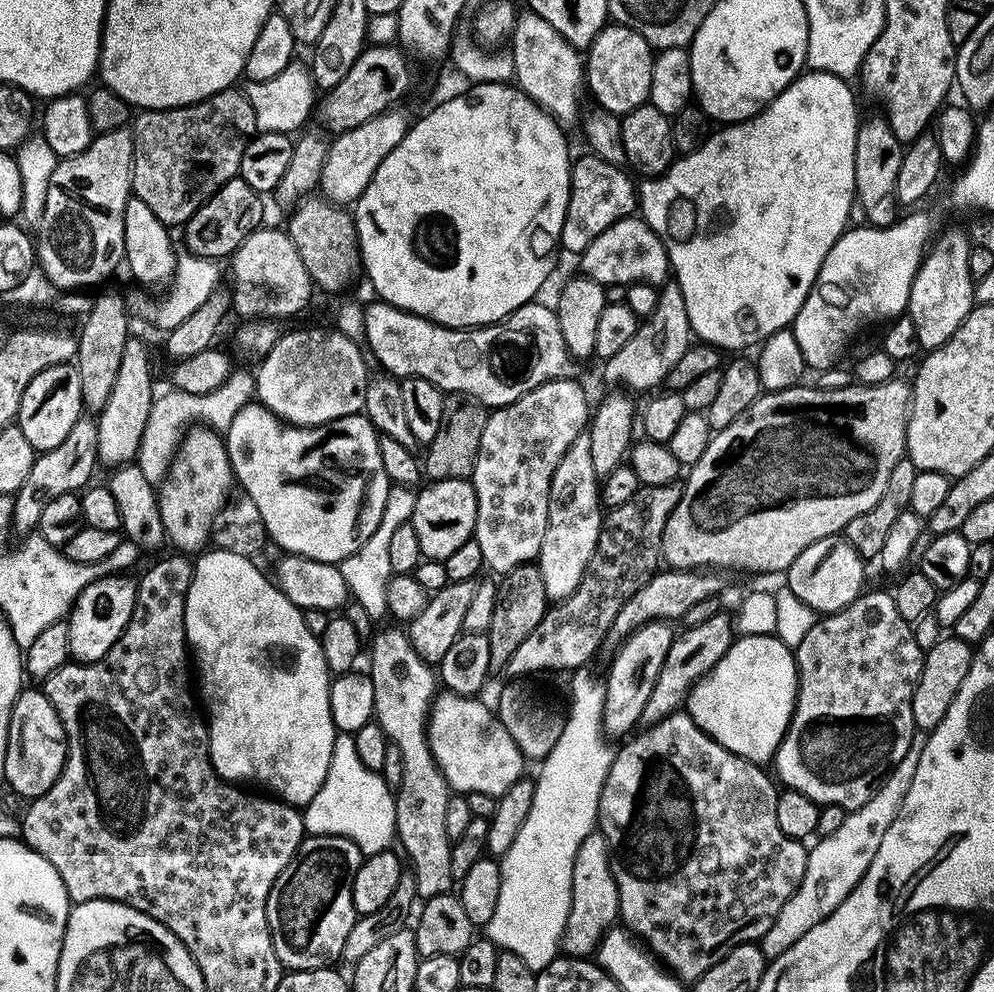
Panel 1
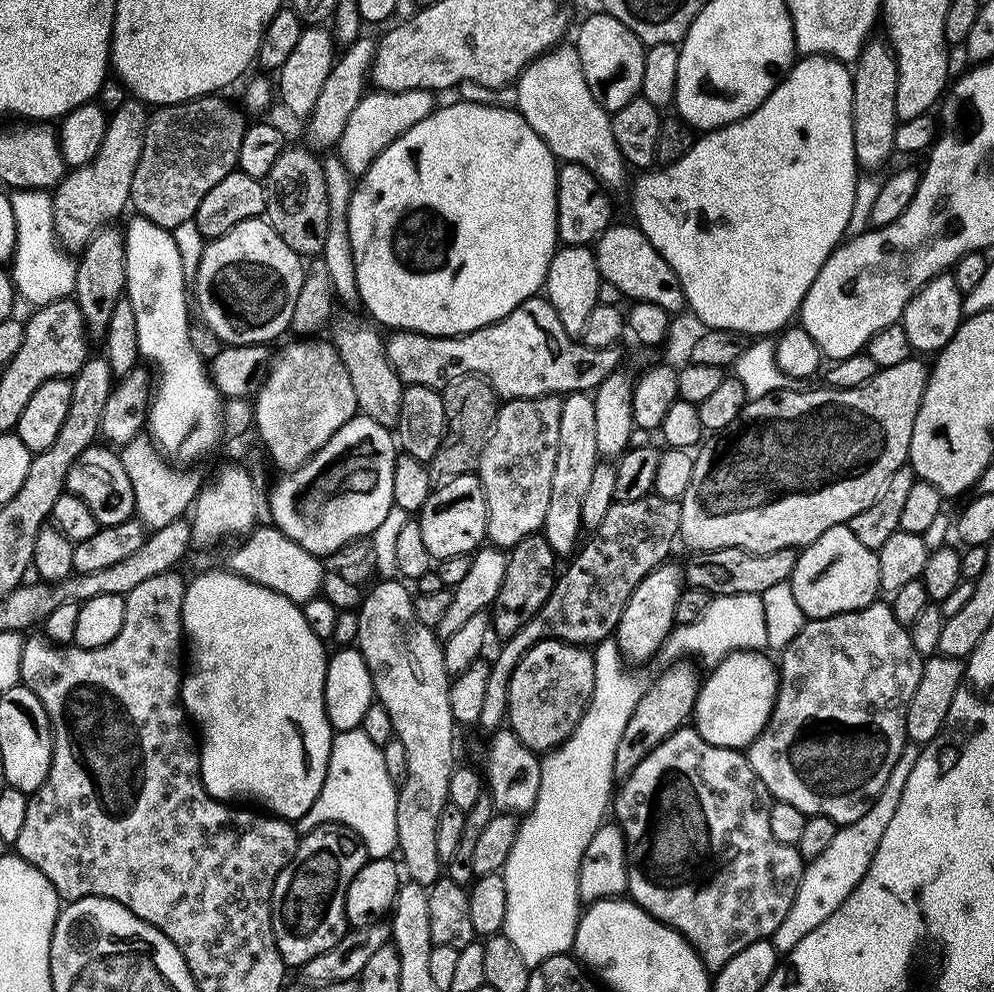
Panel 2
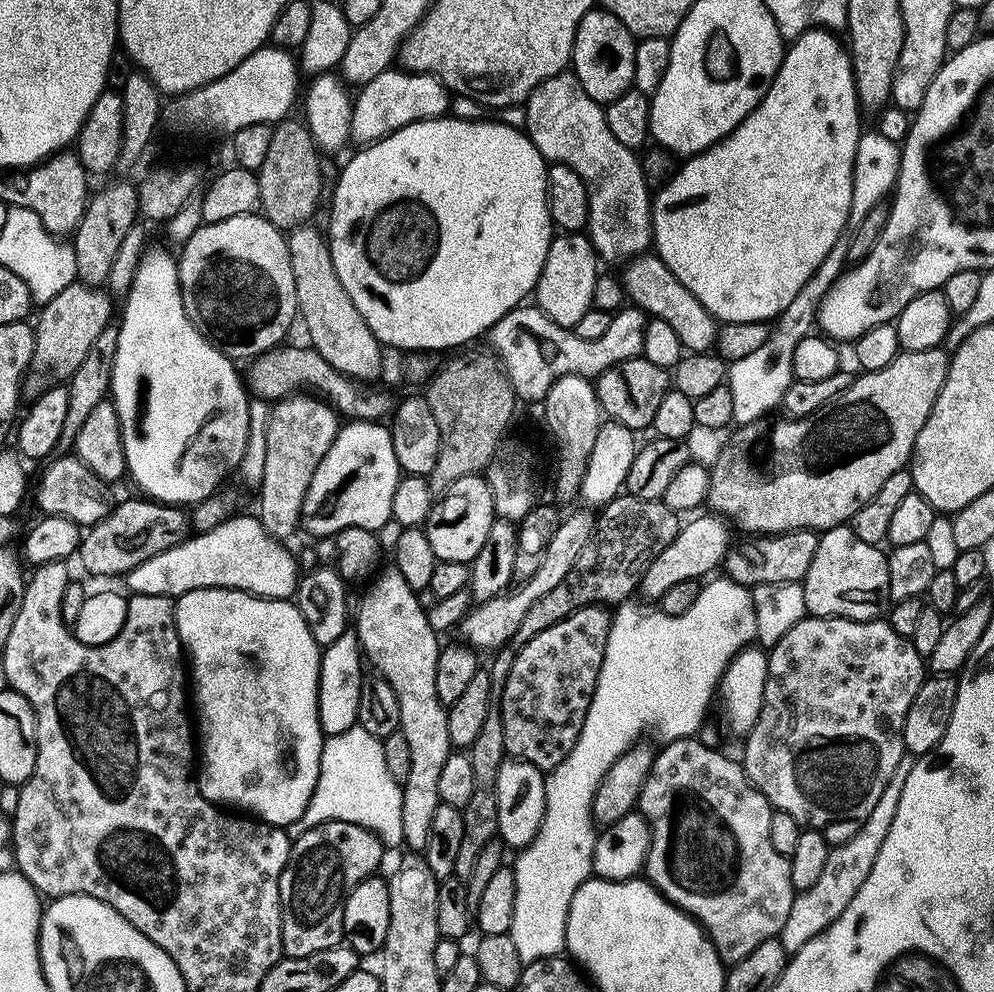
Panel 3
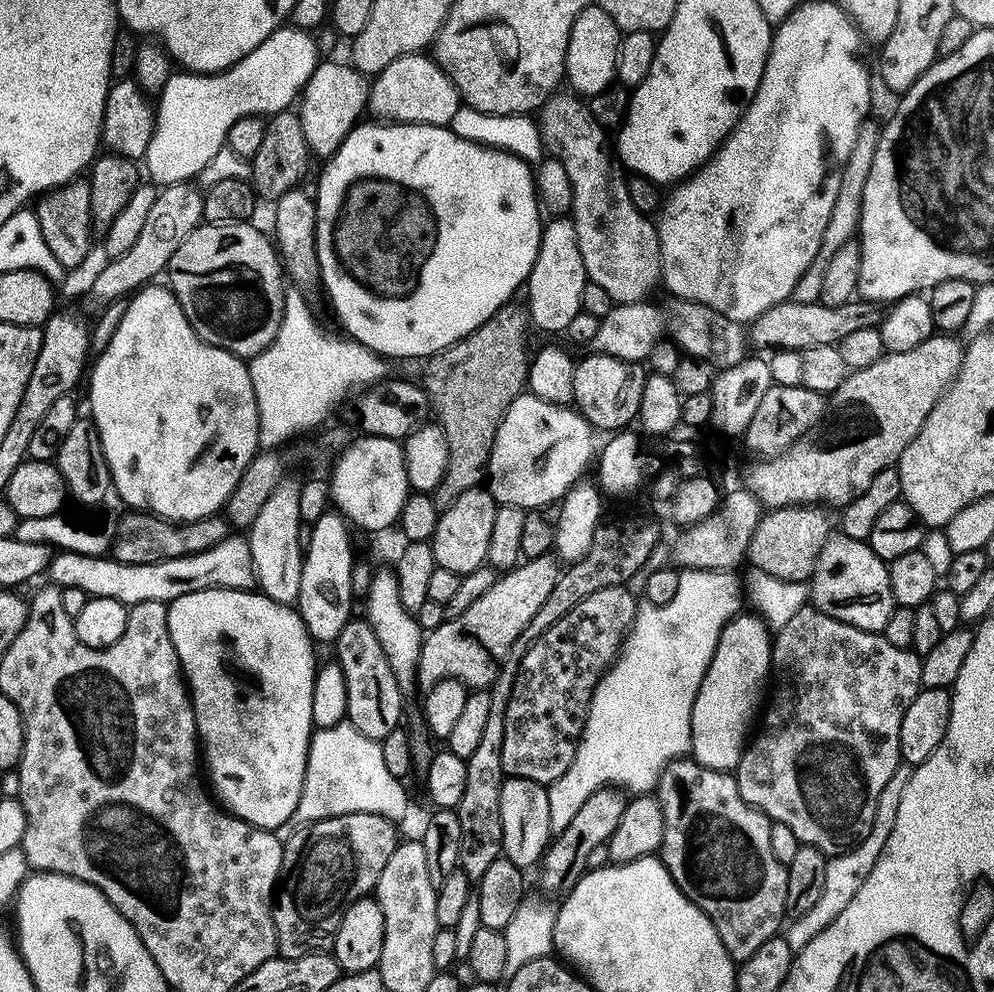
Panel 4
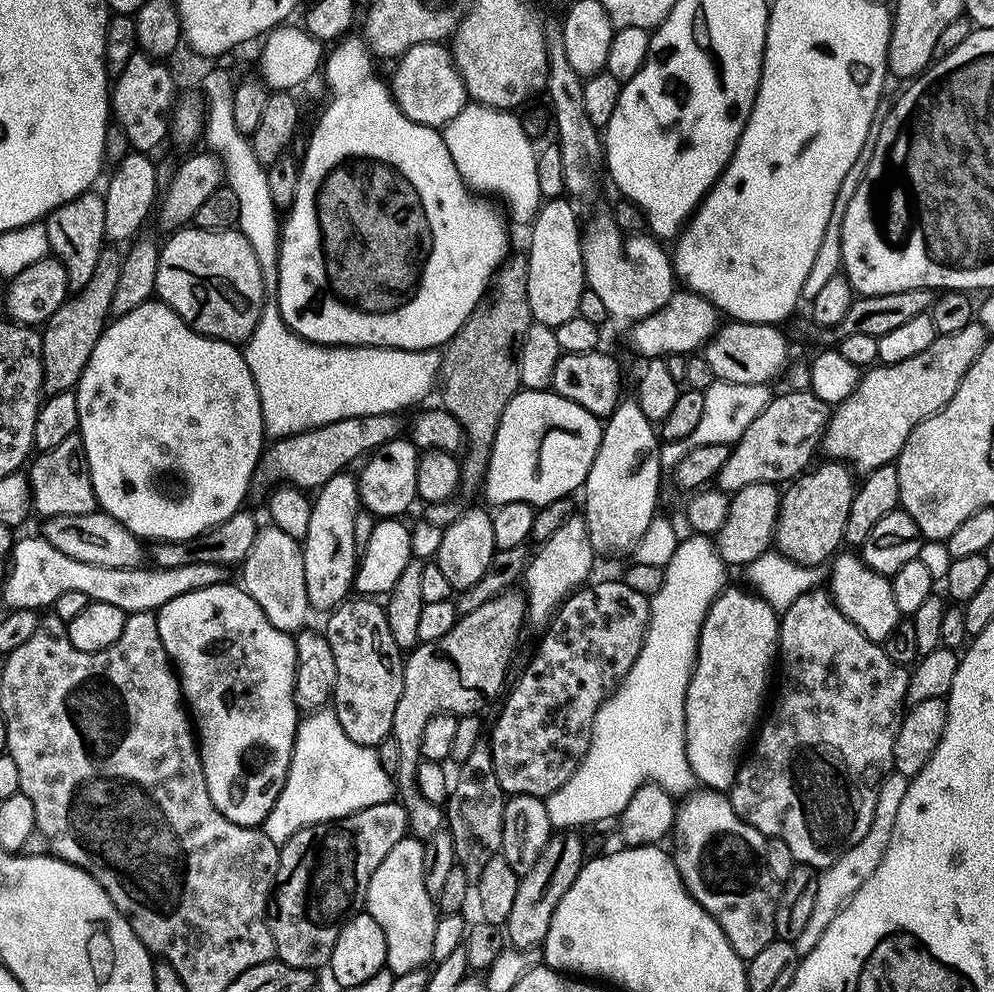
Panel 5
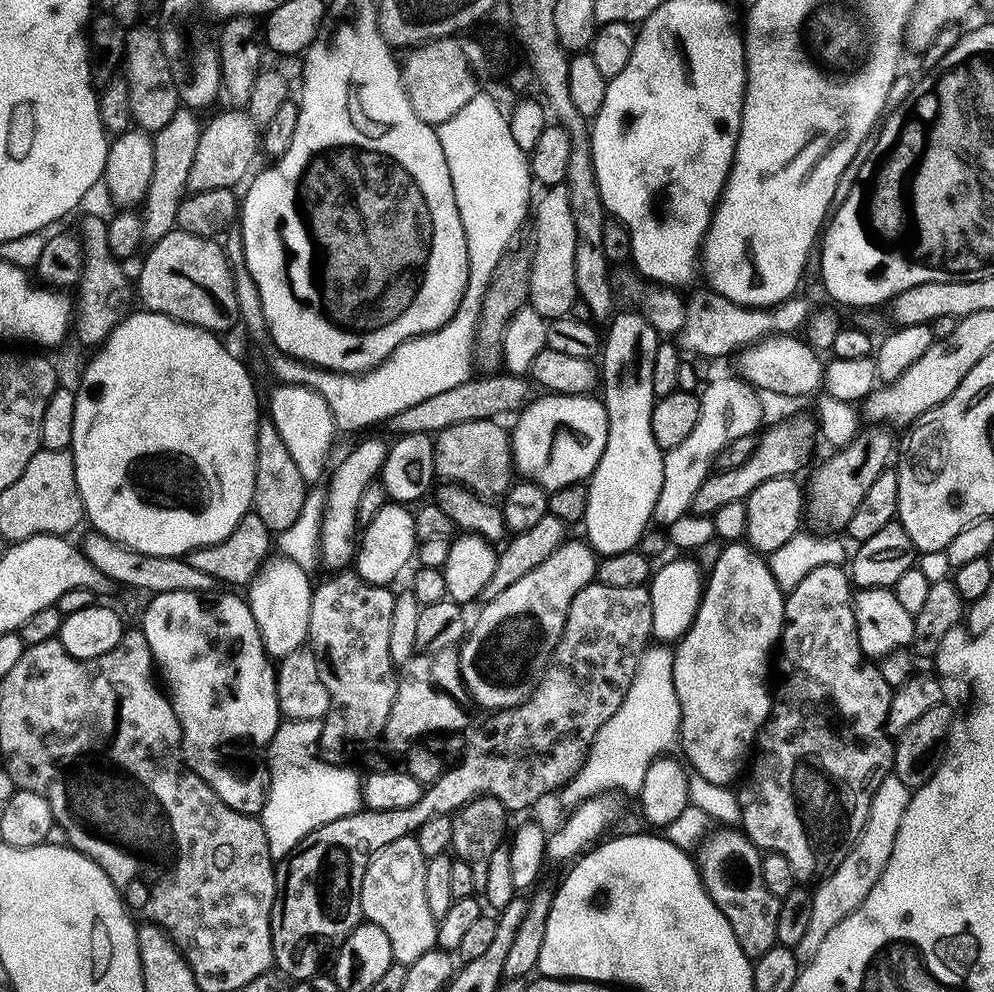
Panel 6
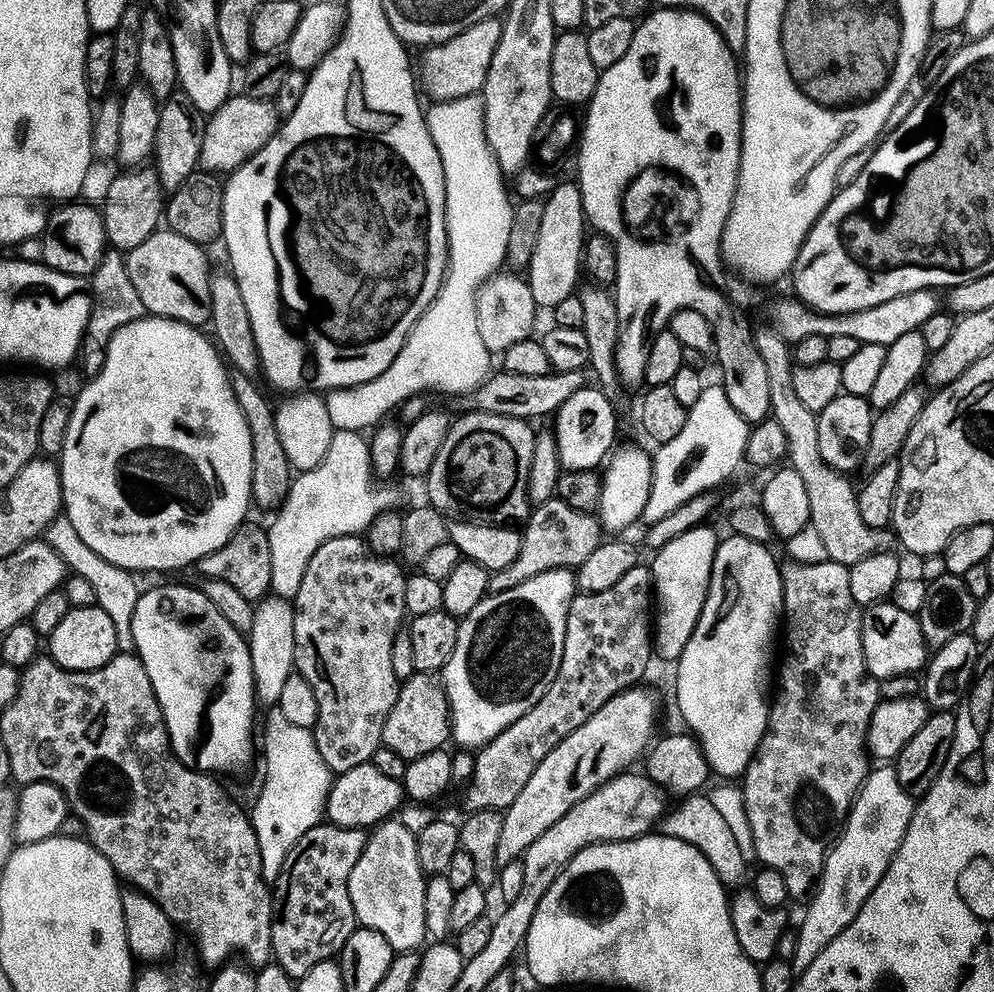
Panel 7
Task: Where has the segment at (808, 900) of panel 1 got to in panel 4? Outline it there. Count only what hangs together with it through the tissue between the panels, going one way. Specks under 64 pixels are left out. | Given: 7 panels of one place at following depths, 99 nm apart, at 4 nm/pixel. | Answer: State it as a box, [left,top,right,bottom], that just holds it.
[786,762,913,954]

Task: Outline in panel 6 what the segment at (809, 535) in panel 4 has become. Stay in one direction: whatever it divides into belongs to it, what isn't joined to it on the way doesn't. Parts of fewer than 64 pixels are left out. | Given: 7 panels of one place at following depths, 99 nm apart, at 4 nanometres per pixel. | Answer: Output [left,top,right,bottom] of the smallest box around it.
[806,426,894,533]

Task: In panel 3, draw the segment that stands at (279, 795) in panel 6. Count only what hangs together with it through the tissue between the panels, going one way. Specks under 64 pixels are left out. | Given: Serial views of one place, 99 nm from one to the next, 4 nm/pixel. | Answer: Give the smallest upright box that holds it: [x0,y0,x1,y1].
[286,724,404,849]

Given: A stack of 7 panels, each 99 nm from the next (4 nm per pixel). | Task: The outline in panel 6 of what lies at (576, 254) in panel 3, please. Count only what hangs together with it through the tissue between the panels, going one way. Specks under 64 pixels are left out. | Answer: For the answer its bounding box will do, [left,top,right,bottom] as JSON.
[528,184,578,318]

